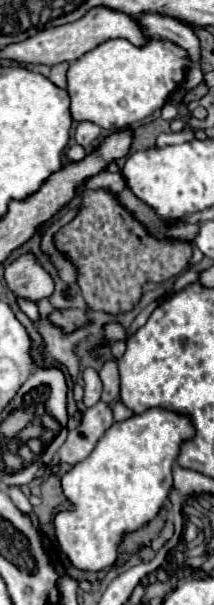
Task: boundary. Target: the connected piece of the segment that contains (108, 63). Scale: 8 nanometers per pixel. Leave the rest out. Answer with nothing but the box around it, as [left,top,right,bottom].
[68,38,194,130]

